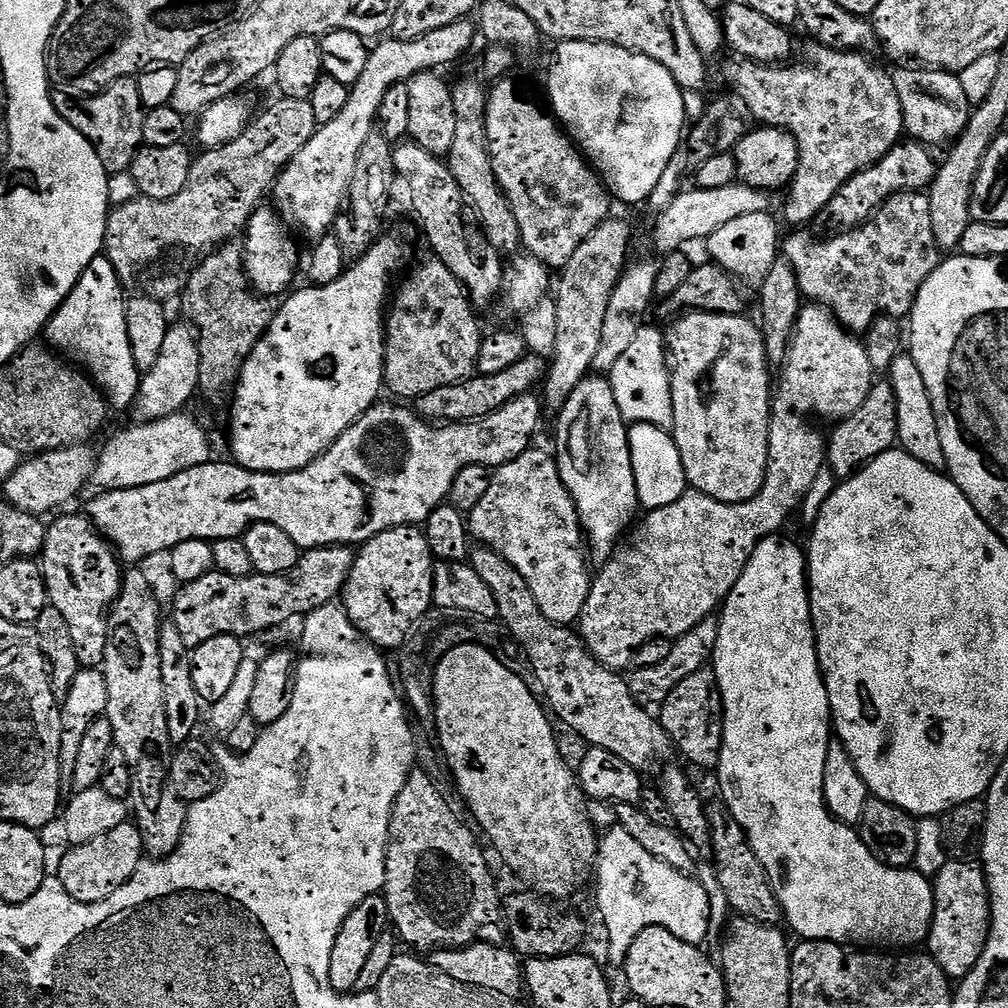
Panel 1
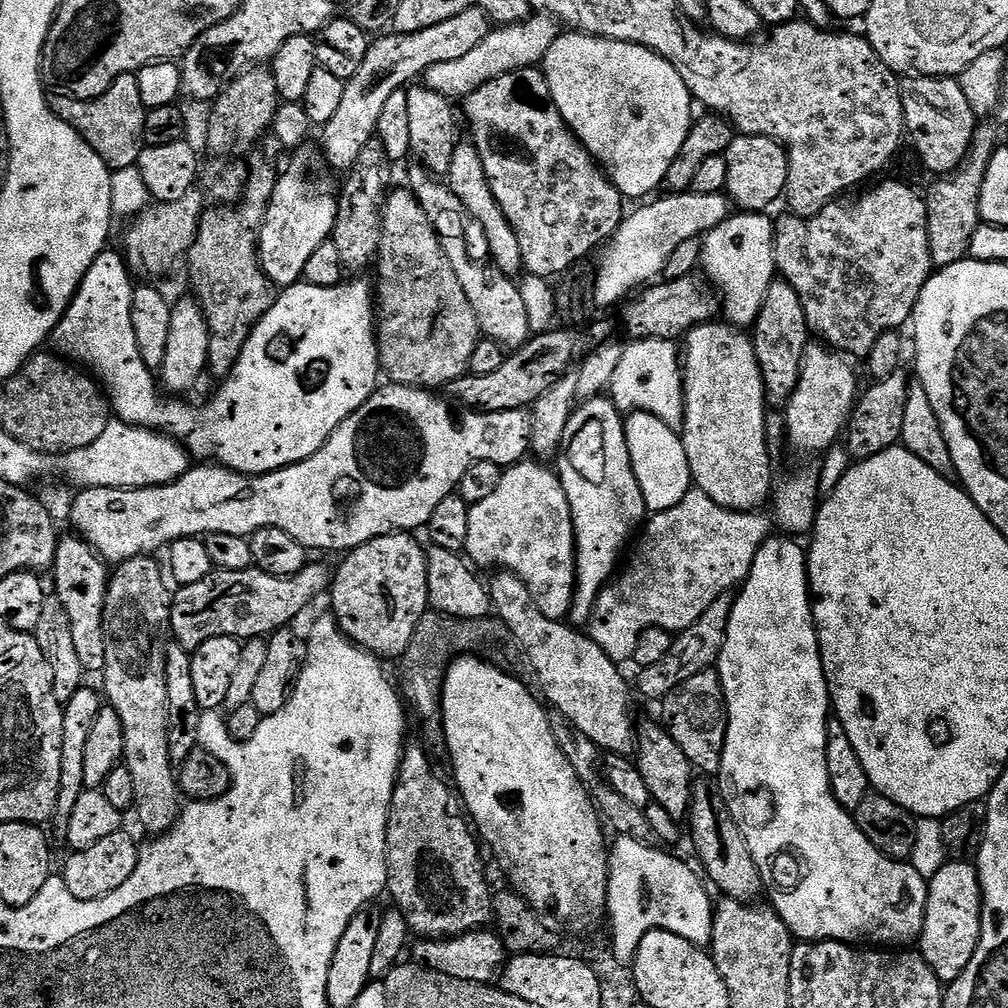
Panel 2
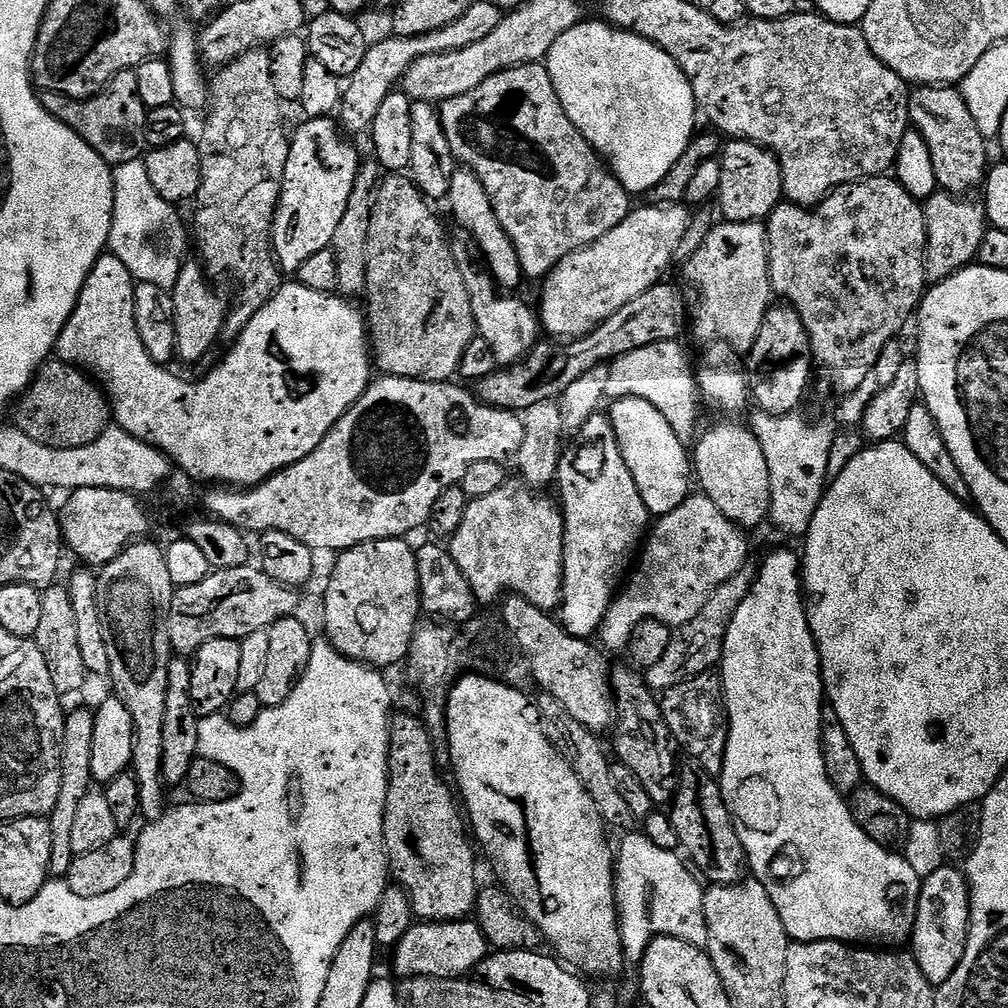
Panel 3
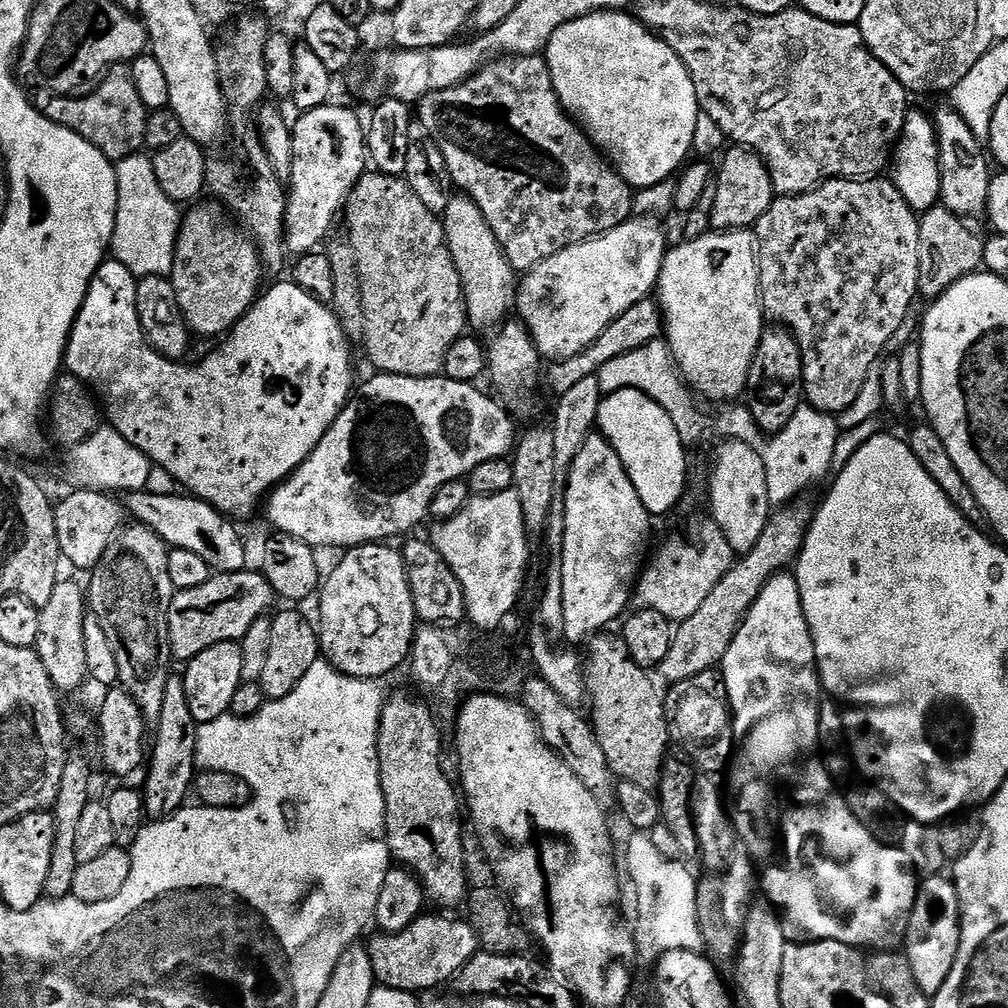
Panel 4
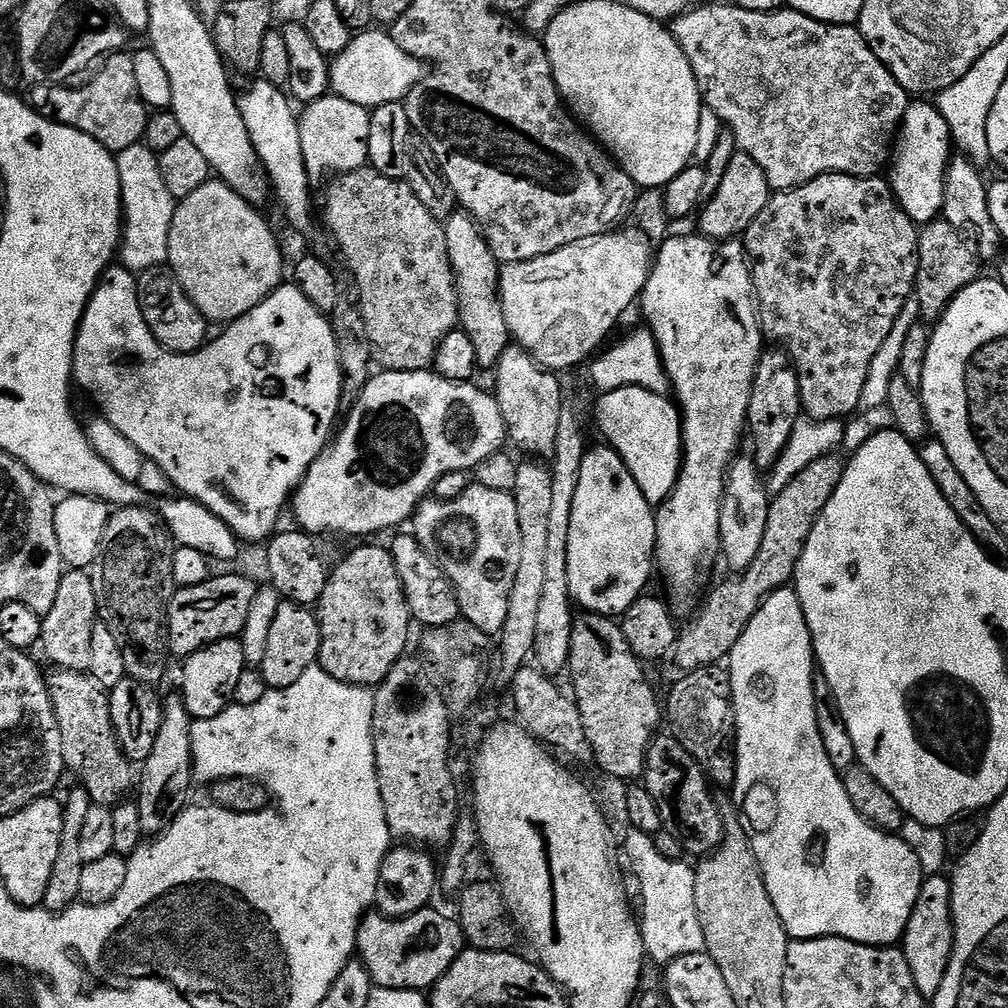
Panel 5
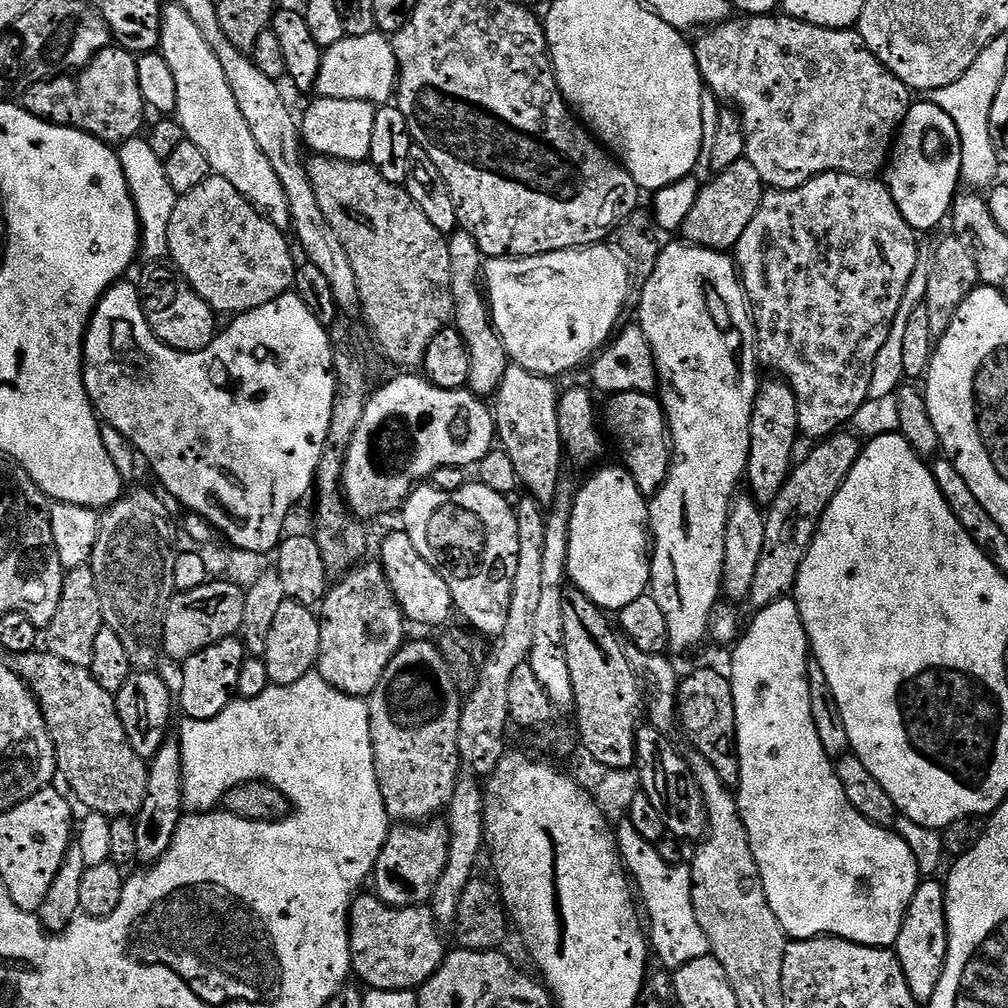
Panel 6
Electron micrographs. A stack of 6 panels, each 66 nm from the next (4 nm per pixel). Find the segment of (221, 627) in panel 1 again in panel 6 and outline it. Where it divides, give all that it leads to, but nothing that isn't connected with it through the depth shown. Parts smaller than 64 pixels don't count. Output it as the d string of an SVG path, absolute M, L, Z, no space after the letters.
M209 579L198 590L177 592L164 619L163 655L177 662L188 660L198 650L228 636L236 636L242 626L245 589L225 579Z

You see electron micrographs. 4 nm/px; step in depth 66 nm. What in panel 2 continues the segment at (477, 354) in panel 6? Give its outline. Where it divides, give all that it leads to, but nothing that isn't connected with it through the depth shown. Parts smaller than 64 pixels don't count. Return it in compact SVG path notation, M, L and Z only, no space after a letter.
M457 143L446 183L448 189L458 196L462 206L474 218L474 222L478 222L478 226L486 230L486 242L490 242L490 254L498 270L502 270L502 274L507 276L519 277L524 272L524 263L522 262L522 249L518 246L518 234L514 234L506 214L502 214L502 206L498 206L498 198L494 198L494 190L490 190L490 182L486 178L482 158L478 158L475 144Z

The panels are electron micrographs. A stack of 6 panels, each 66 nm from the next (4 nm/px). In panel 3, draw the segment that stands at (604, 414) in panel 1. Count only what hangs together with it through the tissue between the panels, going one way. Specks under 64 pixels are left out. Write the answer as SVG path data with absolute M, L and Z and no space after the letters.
M607 415L590 417L573 440L576 441L563 449L555 479L560 486L558 503L564 513L564 590L558 619L567 632L586 640L599 633L606 610L616 599L618 584L615 580L633 567L634 553L650 528L650 513L646 502L642 502L642 494L638 494L638 486L634 486L634 478L622 458L616 431Z

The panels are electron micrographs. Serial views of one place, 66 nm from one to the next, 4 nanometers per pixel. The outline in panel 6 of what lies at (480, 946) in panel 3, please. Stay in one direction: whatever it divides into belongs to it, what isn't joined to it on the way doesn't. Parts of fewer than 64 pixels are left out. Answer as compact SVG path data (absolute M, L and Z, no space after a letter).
M360 894L352 901L352 908L348 911L348 959L350 961L351 971L361 980L361 985L369 984L367 987L373 992L411 992L419 990L426 981L432 977L434 970L438 968L444 961L446 955L446 947L444 948L444 940L440 937L441 929L438 927L435 916L428 906L413 906L411 908L391 908L386 902L382 902L380 897L375 894L364 896Z

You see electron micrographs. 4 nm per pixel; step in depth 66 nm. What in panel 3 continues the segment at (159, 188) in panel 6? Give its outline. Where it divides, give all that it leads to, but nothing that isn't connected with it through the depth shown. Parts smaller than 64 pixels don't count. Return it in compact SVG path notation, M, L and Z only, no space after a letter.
M143 159L117 165L113 169L112 181L114 214L108 235L109 253L116 256L124 267L130 270L133 281L158 286L159 289L171 292L177 284L181 257L160 254L155 250L152 241L175 224L177 209L166 202L151 185L150 174L146 171Z

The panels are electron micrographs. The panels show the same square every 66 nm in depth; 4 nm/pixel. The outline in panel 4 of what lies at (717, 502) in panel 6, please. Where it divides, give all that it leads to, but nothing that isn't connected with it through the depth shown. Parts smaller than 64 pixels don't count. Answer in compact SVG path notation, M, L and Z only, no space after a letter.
M711 230L705 233L704 236L694 238L693 240L686 240L680 243L677 243L677 248L669 247L667 251L664 253L664 262L662 264L662 270L660 271L660 283L658 285L658 303L660 305L660 310L664 314L664 330L663 335L666 337L668 341L668 345L670 346L670 350L672 351L672 356L676 360L676 366L680 369L681 376L684 377L684 383L688 385L689 388L692 389L693 393L697 397L703 398L705 396L708 400L732 400L728 402L736 402L736 400L745 395L747 386L748 386L748 375L750 374L750 366L754 362L754 354L758 350L758 342L762 338L762 334L766 331L766 317L764 314L764 304L760 301L760 261L758 259L758 249L756 247L756 238L755 235L751 231L748 230L737 230L734 232L721 232L719 230Z

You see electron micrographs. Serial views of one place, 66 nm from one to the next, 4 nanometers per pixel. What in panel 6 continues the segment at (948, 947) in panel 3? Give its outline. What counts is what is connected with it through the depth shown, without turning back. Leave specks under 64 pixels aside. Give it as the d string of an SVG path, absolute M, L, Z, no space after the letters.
M936 878L921 879L906 910L902 930L894 945L896 957L902 966L902 974L906 974L906 986L910 986L910 994L914 994L914 998L921 1006L927 1006L934 998L934 990L938 990L938 982L942 982L942 970L948 957L945 885L941 881L939 884L938 881Z

